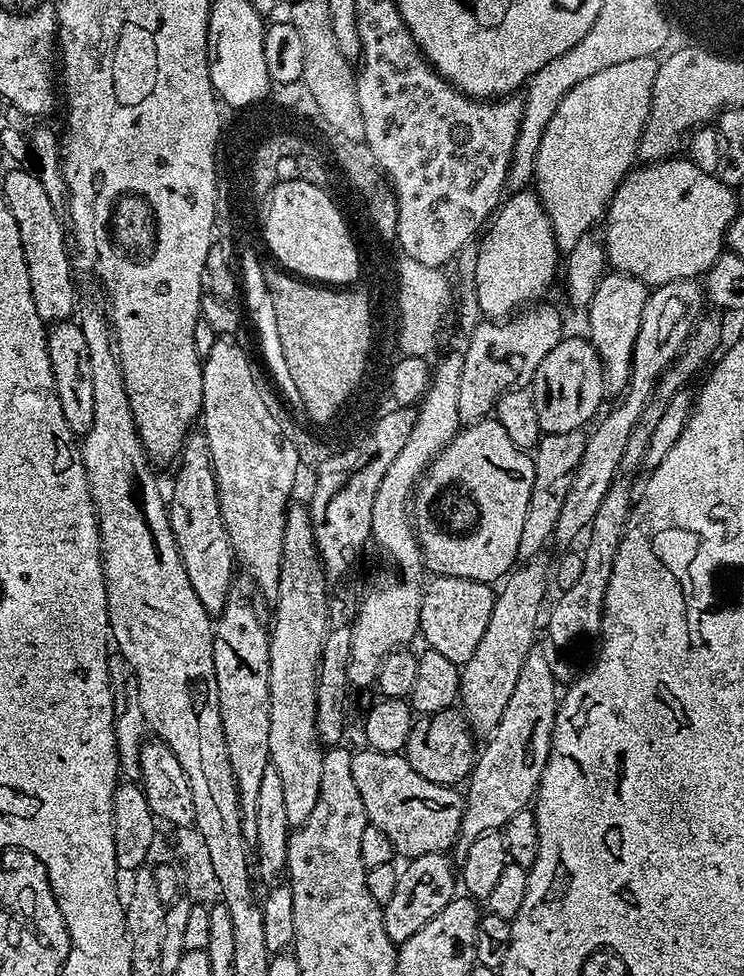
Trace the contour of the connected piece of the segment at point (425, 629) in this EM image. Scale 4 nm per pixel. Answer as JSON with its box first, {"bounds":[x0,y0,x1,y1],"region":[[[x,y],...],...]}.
{"bounds":[419,575,496,666],"region":[[[433,575],[431,579],[424,584],[419,635],[422,640],[424,636],[423,643],[427,647],[463,666],[470,662],[478,642],[482,642],[482,634],[486,634],[490,614],[494,614],[496,592],[493,585],[474,582],[470,578]]]}

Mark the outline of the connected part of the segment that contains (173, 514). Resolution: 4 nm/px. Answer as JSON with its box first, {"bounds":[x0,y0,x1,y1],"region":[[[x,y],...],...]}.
{"bounds":[166,434,234,618],"region":[[[203,434],[189,435],[180,448],[178,463],[176,477],[172,480],[172,496],[170,492],[166,500],[168,521],[180,551],[182,566],[186,566],[186,578],[190,578],[194,594],[198,594],[198,602],[202,602],[209,616],[215,618],[222,614],[226,602],[233,595],[234,557],[226,526],[222,522],[210,446]]]}

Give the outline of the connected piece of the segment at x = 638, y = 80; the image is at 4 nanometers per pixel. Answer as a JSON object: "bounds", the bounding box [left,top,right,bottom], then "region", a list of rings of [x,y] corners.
{"bounds":[534,56,659,253],"region":[[[656,56],[630,58],[630,62],[606,66],[591,78],[578,82],[578,86],[558,102],[558,110],[554,110],[554,118],[550,118],[550,126],[546,126],[546,134],[542,134],[542,142],[538,145],[534,191],[550,218],[561,253],[574,250],[577,242],[593,231],[592,224],[599,225],[605,219],[616,187],[637,163],[640,136],[650,114],[654,78],[659,69]]]}

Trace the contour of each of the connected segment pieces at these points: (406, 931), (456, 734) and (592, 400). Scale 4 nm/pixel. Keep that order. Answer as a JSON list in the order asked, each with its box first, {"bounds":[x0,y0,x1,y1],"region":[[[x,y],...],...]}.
[{"bounds":[382,852,458,946],"region":[[[431,852],[413,856],[405,864],[408,865],[399,869],[398,886],[394,886],[390,902],[382,906],[386,934],[390,934],[392,943],[397,946],[404,944],[410,934],[422,930],[422,926],[426,926],[426,922],[430,922],[434,914],[442,914],[442,910],[446,910],[446,906],[458,892],[458,872],[455,867],[452,869],[454,860],[451,855]]]},{"bounds":[402,707,478,786],"region":[[[455,707],[435,712],[429,716],[421,715],[410,730],[402,755],[422,774],[422,778],[435,784],[460,786],[472,775],[472,765],[478,755],[477,745],[472,745],[474,734],[465,720],[463,711]]]},{"bounds":[530,335,606,434],"region":[[[565,335],[558,346],[542,358],[542,366],[538,366],[534,374],[530,391],[541,433],[566,434],[570,430],[581,430],[592,415],[595,417],[601,411],[600,403],[606,397],[604,367],[591,340],[580,336]]]}]

